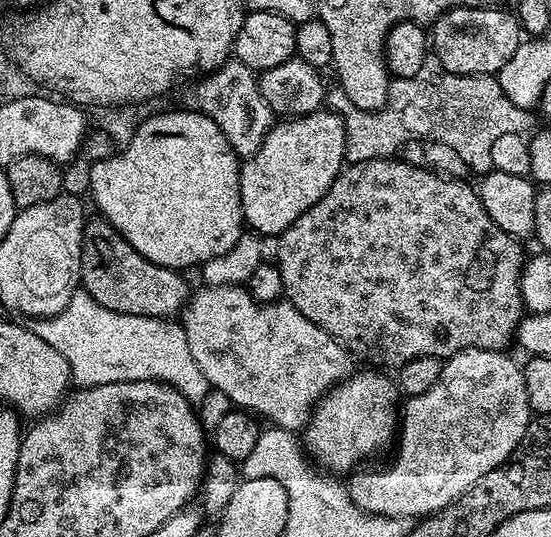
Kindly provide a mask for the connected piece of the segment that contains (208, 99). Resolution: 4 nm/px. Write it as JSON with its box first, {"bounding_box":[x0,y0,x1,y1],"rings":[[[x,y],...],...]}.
{"bounding_box":[196,58,276,158],"rings":[[[233,58],[220,65],[214,72],[203,75],[196,85],[197,107],[224,130],[224,138],[232,146],[239,158],[249,158],[257,154],[264,138],[276,123],[274,111],[264,102],[258,92],[258,76],[244,62]]]}

